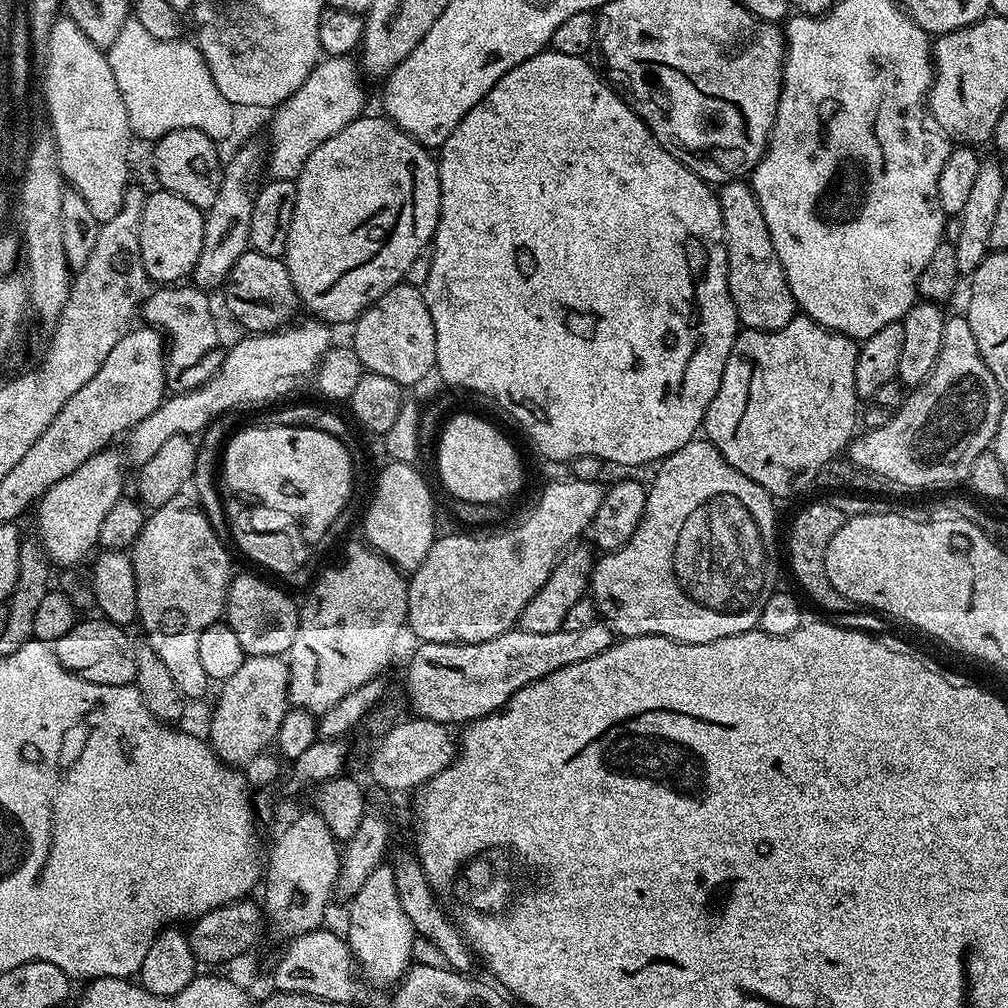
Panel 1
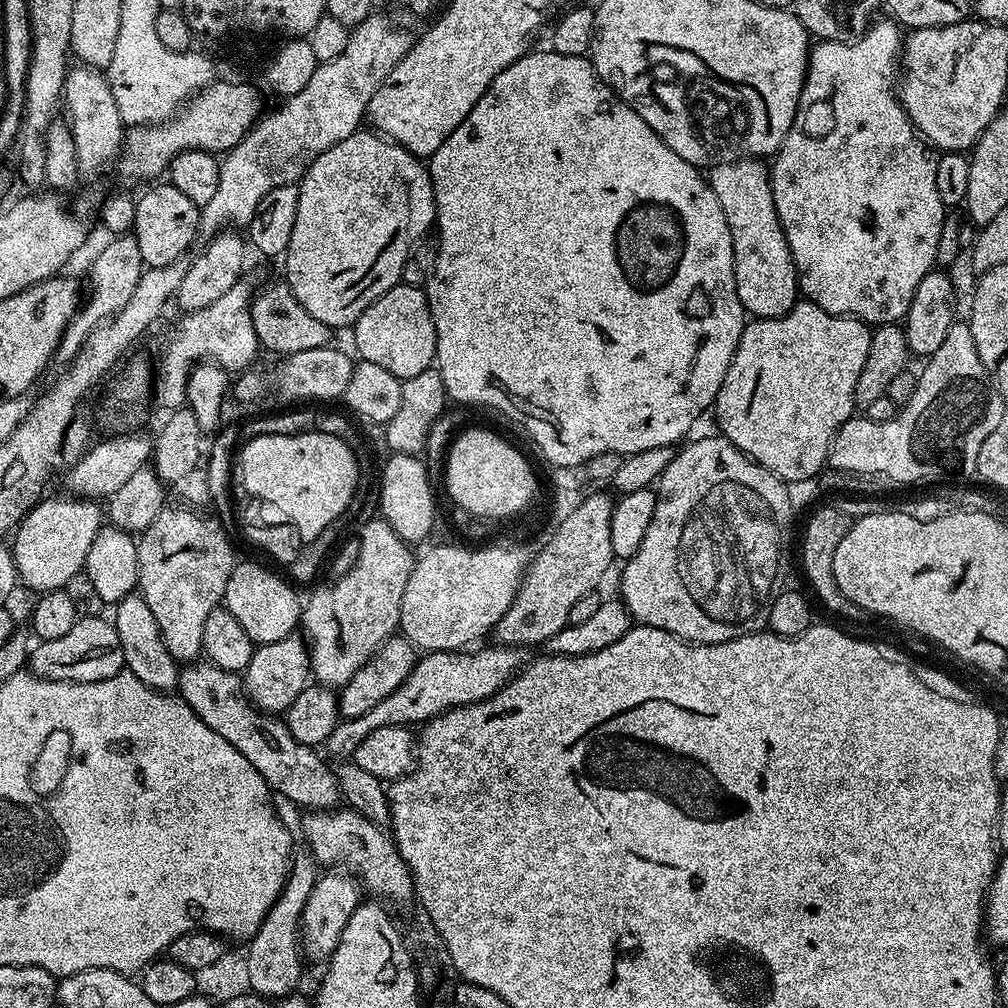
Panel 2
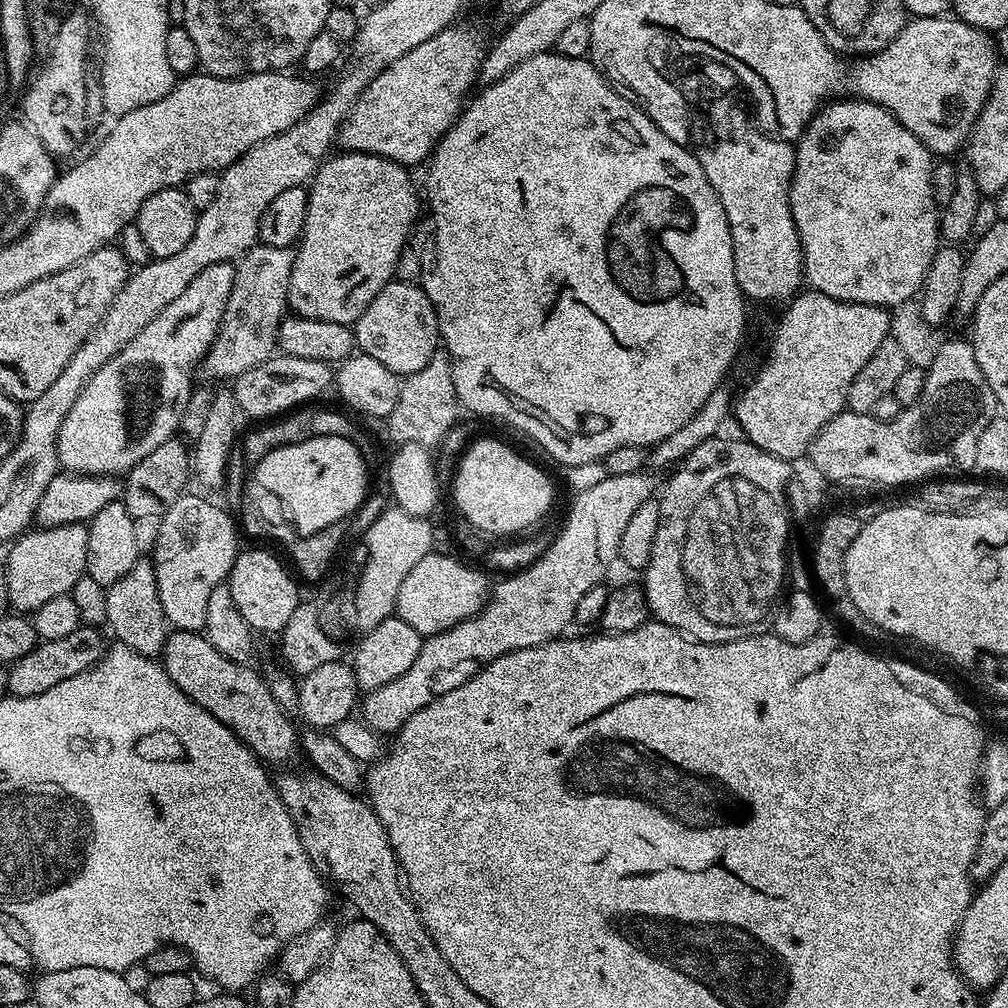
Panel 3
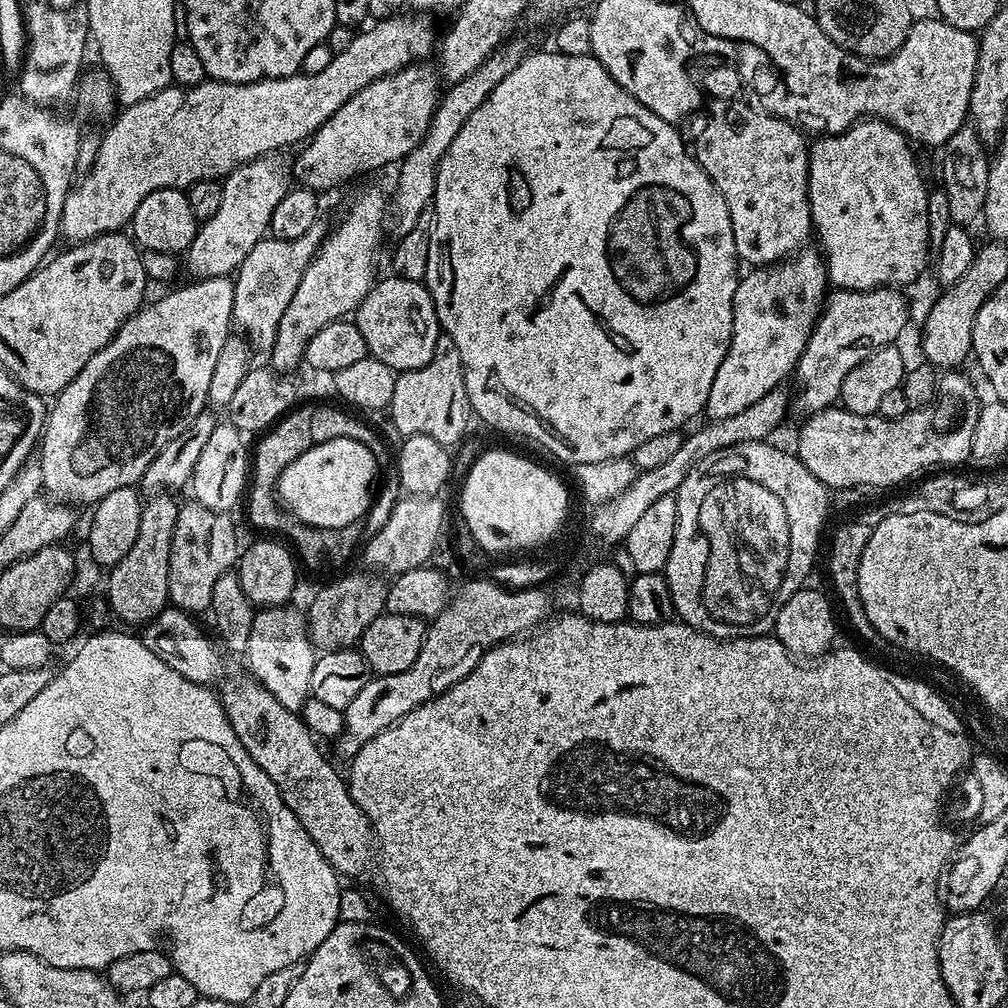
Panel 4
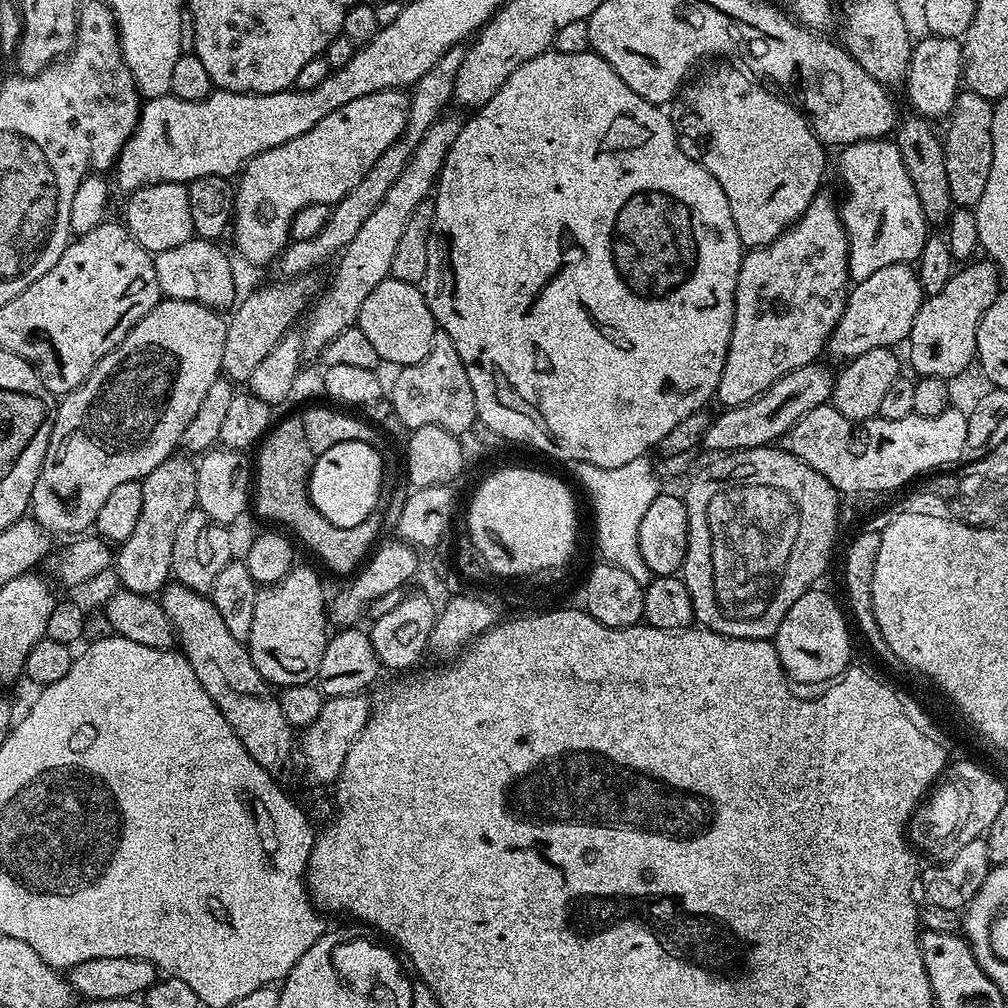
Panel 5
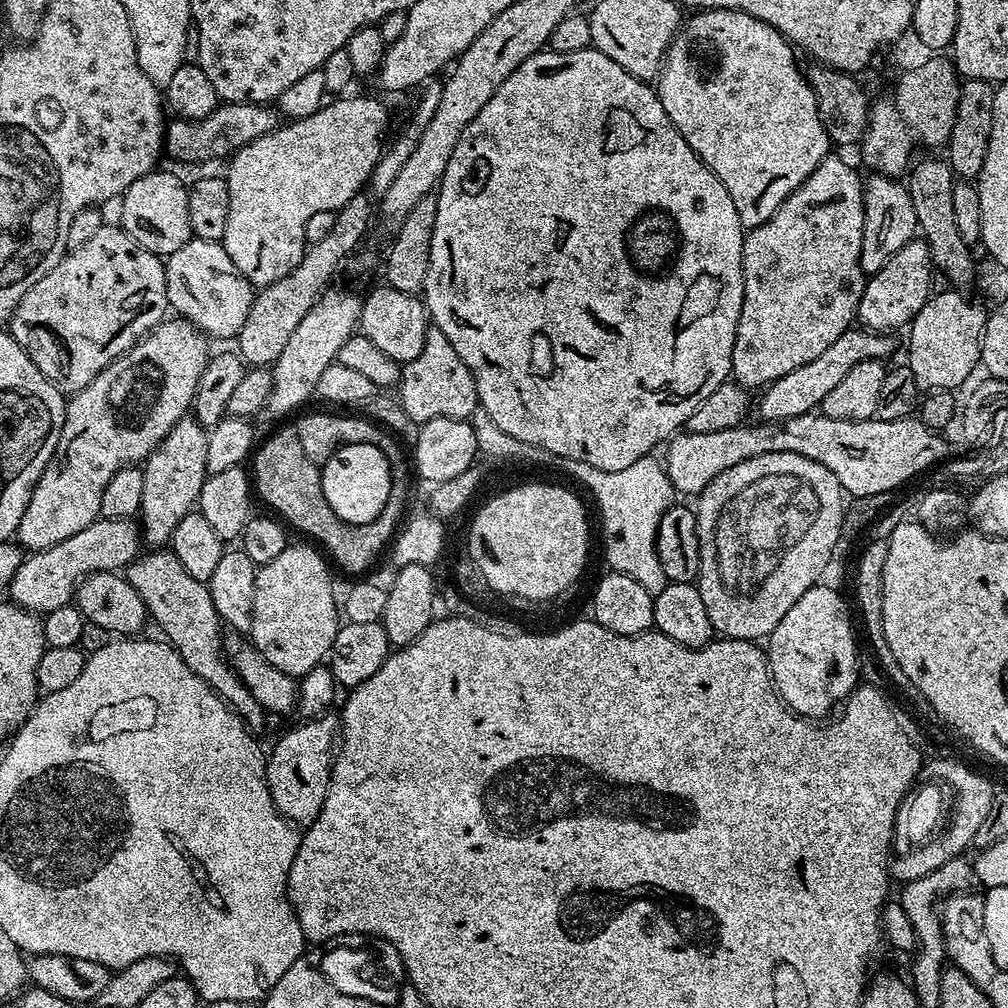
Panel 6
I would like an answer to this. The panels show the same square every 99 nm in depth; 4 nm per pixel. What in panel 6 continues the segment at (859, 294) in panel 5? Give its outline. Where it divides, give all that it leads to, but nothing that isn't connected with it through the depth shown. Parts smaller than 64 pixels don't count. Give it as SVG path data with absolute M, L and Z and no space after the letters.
M914 238L902 246L902 250L898 250L898 254L894 254L894 258L882 266L882 270L867 277L858 313L859 323L865 329L885 334L891 333L891 328L903 329L911 325L918 310L922 310L929 296L933 295L933 279L934 269L928 243L922 238Z

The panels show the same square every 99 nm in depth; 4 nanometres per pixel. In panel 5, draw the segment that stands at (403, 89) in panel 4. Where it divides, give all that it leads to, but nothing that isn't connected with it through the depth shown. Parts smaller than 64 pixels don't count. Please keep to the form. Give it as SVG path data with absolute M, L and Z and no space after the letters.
M387 88L374 94L366 94L362 98L354 98L354 102L346 102L346 106L338 106L334 114L326 114L318 126L310 126L306 134L298 134L298 138L290 138L290 142L282 142L282 146L274 146L244 165L238 176L236 188L236 211L234 213L234 232L236 228L236 248L252 264L268 264L277 259L288 247L292 235L292 219L302 206L311 204L333 205L358 182L374 162L403 134L408 121L409 93L399 88Z

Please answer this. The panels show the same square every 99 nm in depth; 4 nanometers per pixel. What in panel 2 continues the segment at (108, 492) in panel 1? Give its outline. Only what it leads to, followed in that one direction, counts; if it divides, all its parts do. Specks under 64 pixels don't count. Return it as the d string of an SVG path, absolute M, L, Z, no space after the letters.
M63 495L56 496L53 500L41 499L39 504L29 508L23 520L16 525L10 540L19 583L23 587L25 584L26 587L33 588L36 594L52 592L56 588L65 589L70 578L83 572L86 554L90 554L90 545L94 543L94 538L102 527L102 508L97 501Z

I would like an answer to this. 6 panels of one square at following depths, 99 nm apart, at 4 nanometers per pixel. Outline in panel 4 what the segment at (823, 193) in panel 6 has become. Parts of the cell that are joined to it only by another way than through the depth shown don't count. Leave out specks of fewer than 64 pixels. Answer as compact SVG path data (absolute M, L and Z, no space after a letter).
M815 247L807 248L777 264L753 267L745 276L743 273L737 279L732 303L732 341L726 350L726 358L722 358L722 366L718 366L718 374L714 374L714 382L710 386L703 411L709 421L742 414L746 406L754 406L758 398L781 387L785 383L784 379L787 376L789 379L795 373L796 363L802 358L802 350L806 350L806 342L820 318L830 292L828 268L824 265L823 255Z

